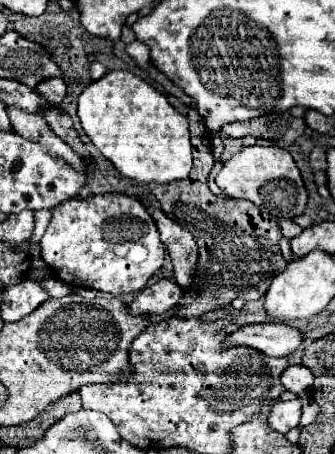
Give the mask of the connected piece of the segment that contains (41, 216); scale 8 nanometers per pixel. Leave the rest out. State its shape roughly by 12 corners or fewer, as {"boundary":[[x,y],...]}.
{"boundary":[[53,208],[35,212],[35,232],[31,240],[45,234]]}

